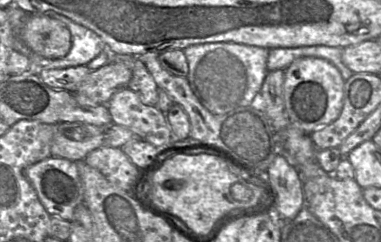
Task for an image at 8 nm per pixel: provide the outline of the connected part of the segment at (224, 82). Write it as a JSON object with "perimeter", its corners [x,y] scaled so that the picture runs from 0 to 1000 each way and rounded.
{"perimeter":[[[609,174],[509,182],[480,207],[493,256],[488,322],[525,426],[554,467],[593,471],[625,442],[656,438],[685,372],[703,298],[701,248],[706,202]]]}

